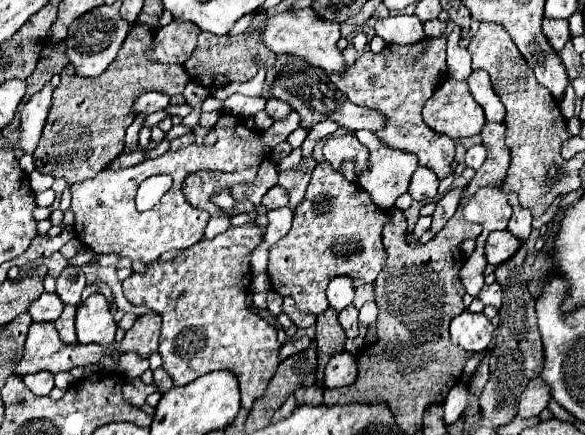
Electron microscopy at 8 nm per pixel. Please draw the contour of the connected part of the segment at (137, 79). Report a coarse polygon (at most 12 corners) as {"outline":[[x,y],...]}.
{"outline":[[129,29],[99,77],[61,71],[33,155],[69,185],[123,151],[137,95],[183,93],[183,65],[151,63]]}

